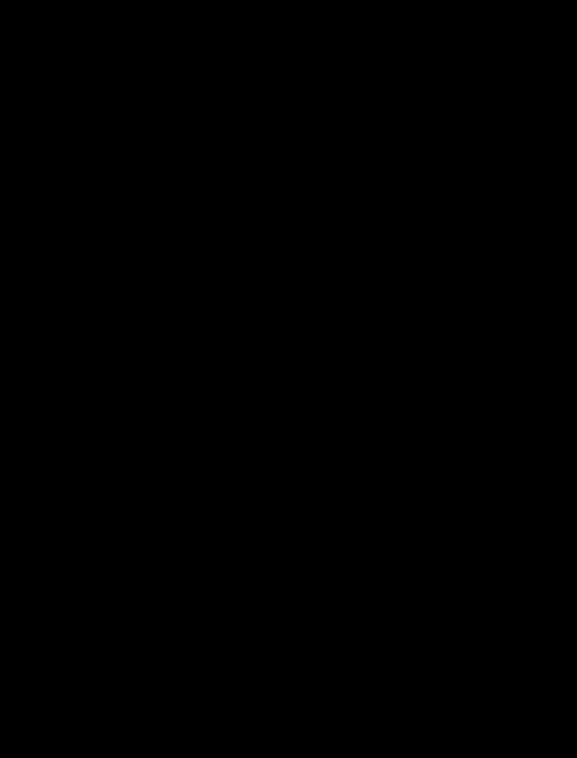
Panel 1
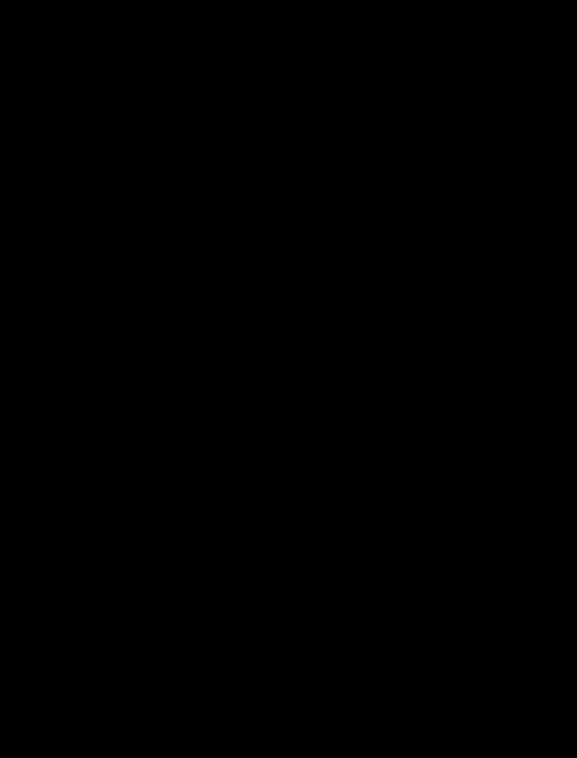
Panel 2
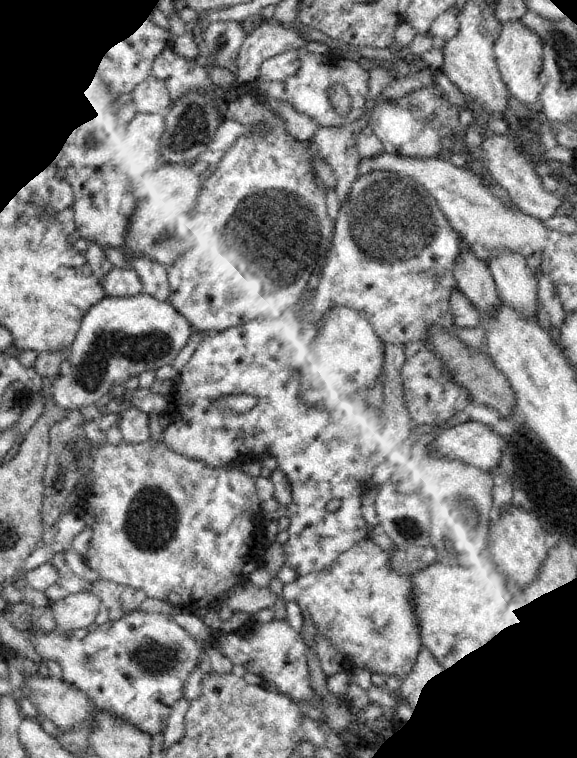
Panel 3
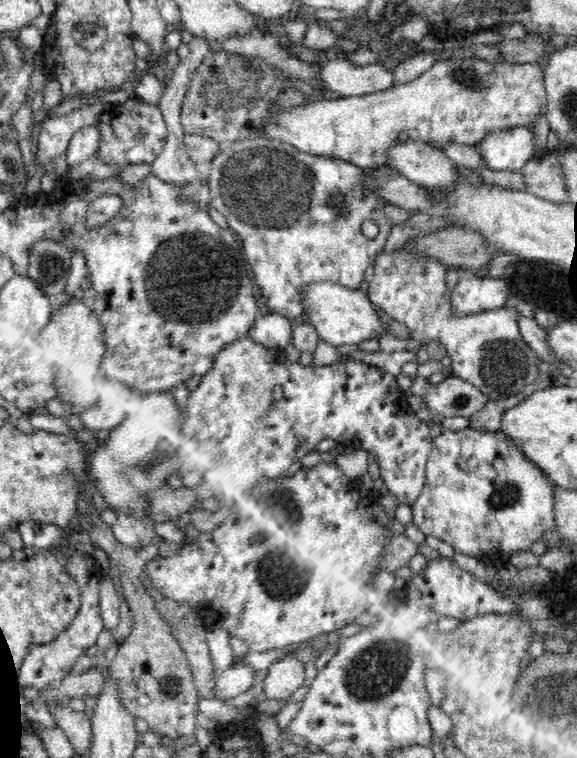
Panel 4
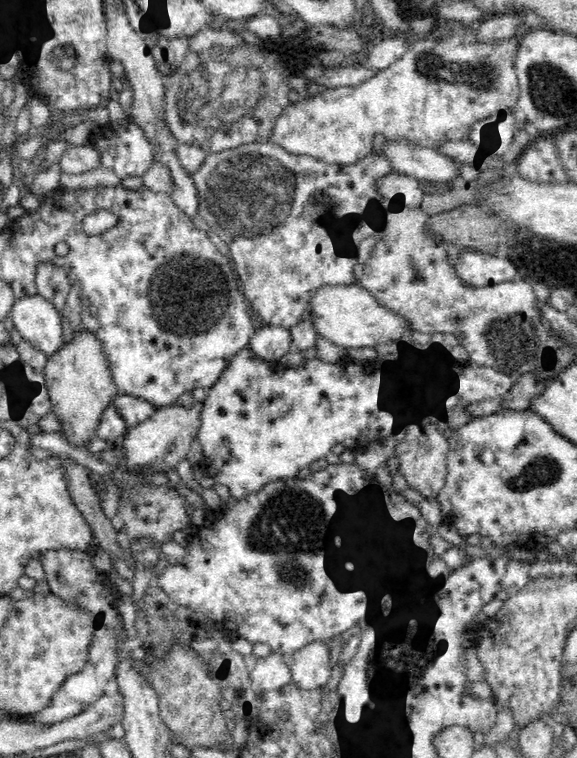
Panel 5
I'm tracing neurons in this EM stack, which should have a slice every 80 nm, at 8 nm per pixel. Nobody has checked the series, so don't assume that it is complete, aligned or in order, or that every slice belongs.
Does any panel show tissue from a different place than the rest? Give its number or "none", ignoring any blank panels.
none

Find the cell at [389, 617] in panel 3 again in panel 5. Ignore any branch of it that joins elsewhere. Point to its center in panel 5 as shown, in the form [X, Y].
[511, 478]

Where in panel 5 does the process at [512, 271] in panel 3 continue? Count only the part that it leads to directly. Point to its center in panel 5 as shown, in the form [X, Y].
[427, 165]

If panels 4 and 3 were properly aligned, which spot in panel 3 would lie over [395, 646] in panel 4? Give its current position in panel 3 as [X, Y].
[188, 650]

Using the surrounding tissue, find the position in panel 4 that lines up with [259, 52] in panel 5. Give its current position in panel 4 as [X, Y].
[287, 50]

